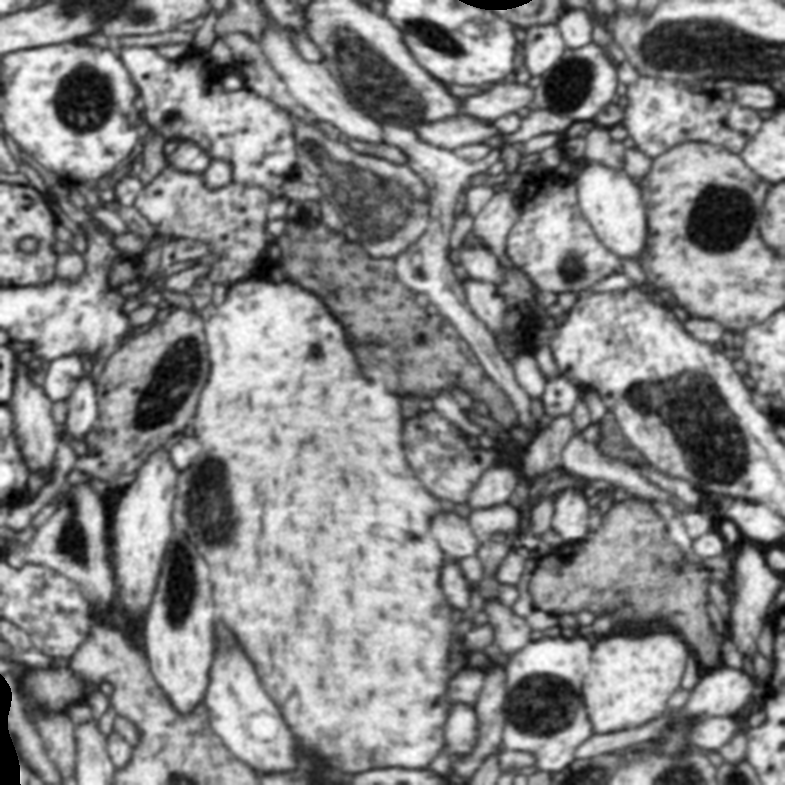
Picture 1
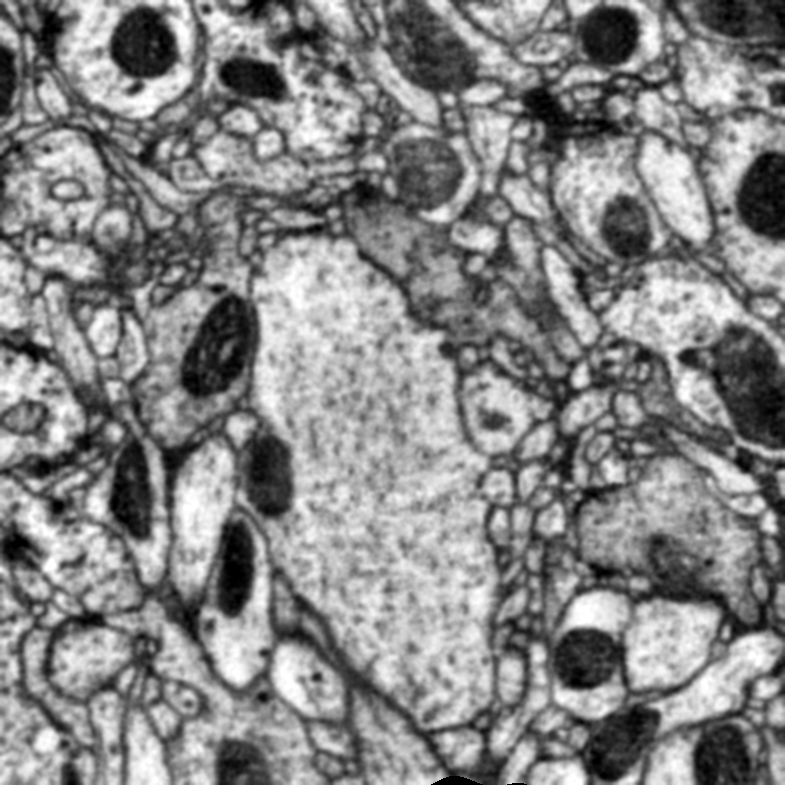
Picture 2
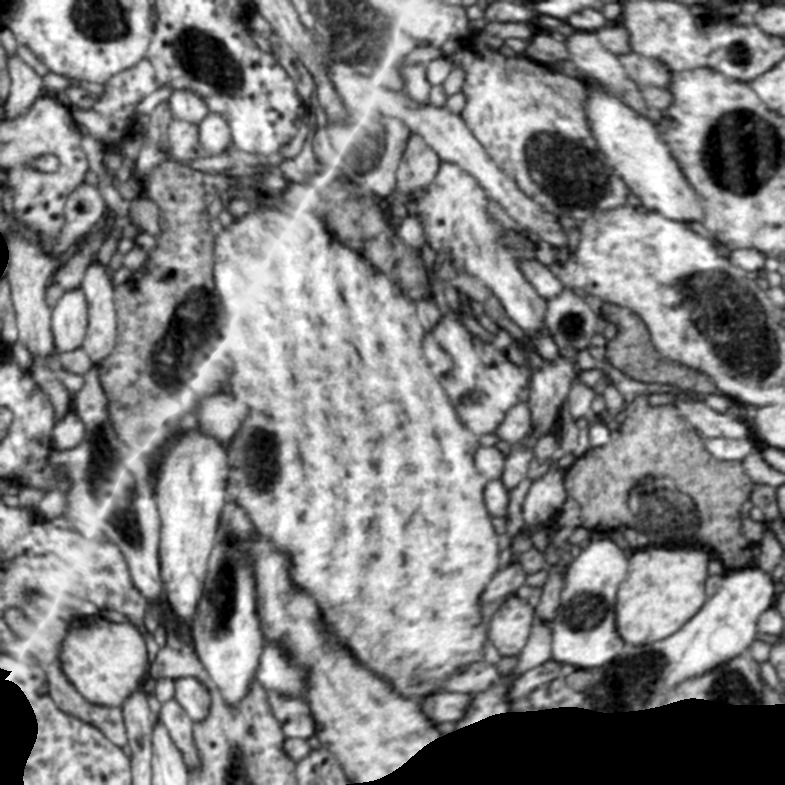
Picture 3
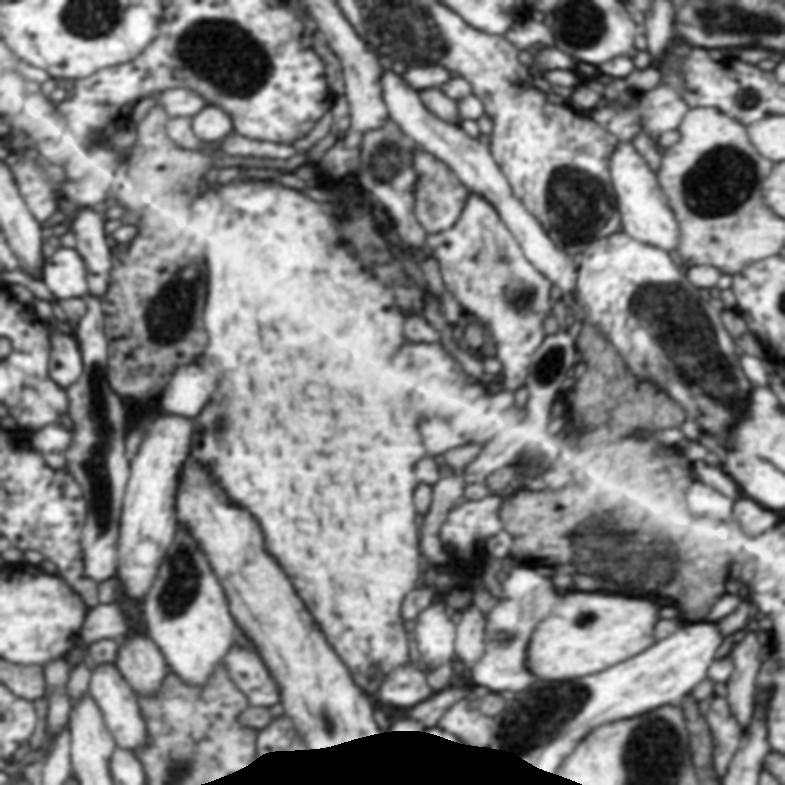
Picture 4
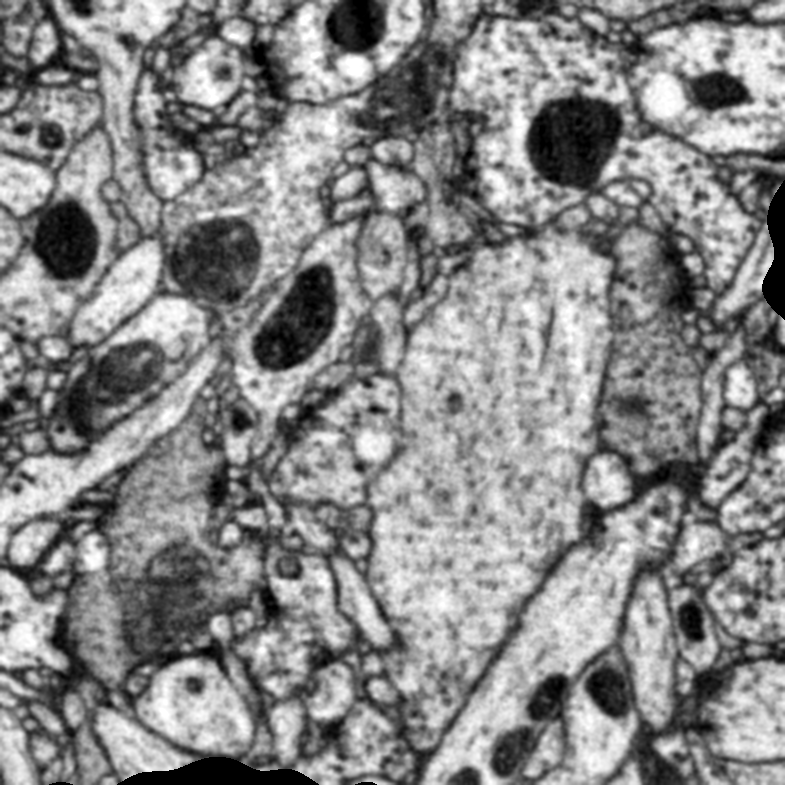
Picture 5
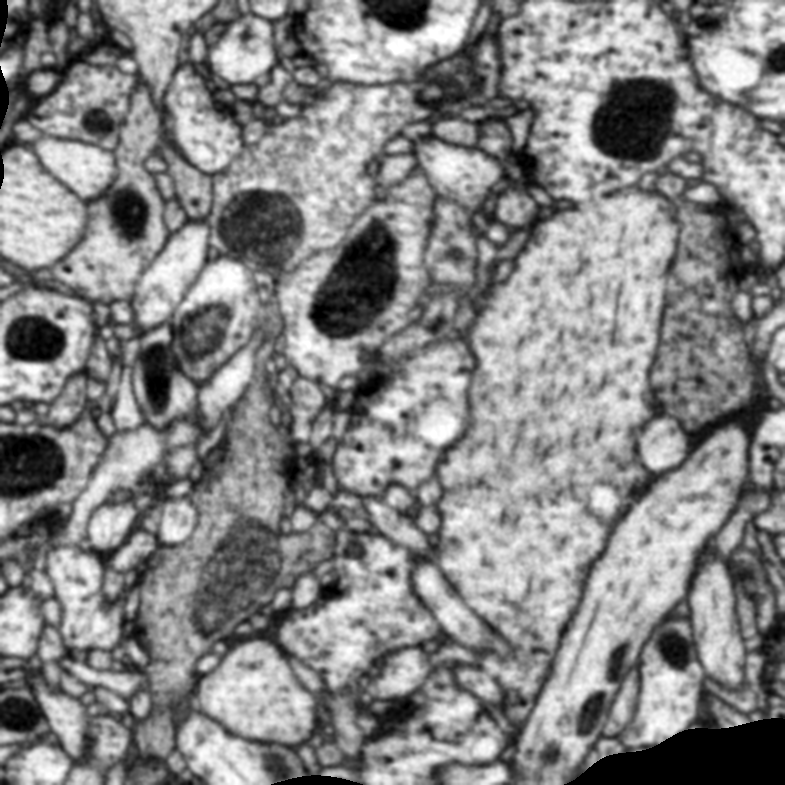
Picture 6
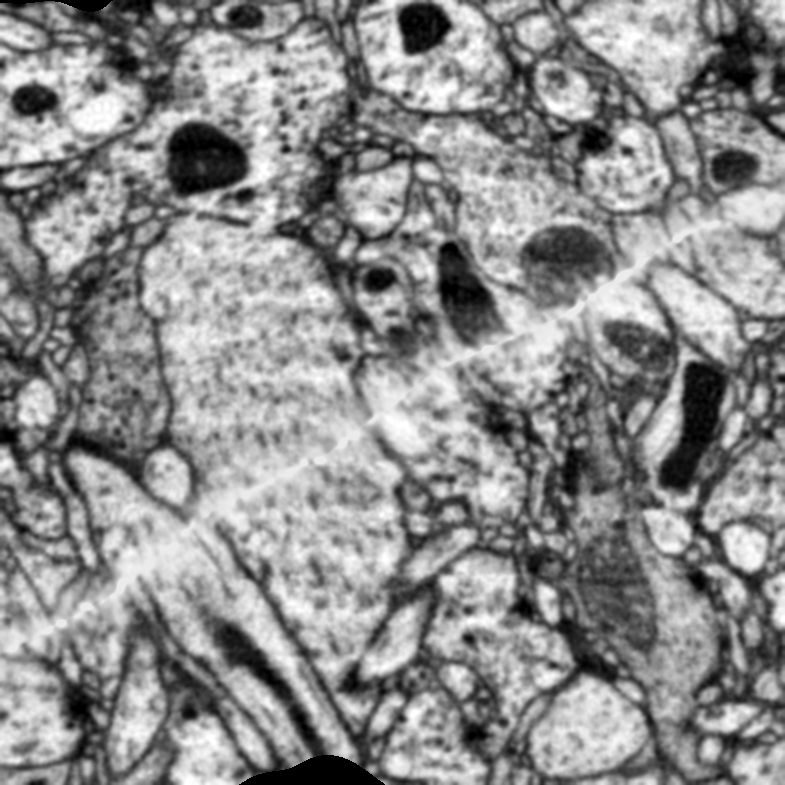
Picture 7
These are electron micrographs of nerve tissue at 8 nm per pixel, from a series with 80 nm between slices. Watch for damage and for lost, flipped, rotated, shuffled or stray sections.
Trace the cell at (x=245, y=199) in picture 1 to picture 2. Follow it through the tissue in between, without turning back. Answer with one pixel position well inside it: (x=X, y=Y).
(x=228, y=160)

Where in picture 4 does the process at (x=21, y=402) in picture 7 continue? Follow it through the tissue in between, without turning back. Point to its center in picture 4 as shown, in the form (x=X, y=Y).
(x=64, y=273)

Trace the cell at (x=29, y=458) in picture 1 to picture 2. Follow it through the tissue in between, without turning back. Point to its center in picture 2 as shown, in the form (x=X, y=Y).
(x=81, y=365)

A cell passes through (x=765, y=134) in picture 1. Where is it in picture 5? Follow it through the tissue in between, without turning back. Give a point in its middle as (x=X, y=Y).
(x=22, y=186)

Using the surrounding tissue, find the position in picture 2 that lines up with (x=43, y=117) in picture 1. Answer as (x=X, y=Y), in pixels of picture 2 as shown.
(x=103, y=53)

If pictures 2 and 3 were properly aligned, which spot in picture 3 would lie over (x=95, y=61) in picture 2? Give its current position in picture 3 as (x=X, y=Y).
(x=59, y=26)

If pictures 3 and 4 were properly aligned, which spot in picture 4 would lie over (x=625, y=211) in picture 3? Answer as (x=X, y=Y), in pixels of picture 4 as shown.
(x=614, y=237)

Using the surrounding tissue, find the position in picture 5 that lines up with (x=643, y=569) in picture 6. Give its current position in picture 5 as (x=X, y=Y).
(x=580, y=608)

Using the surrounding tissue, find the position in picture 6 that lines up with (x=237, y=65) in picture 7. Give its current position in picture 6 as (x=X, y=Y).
(x=609, y=28)

